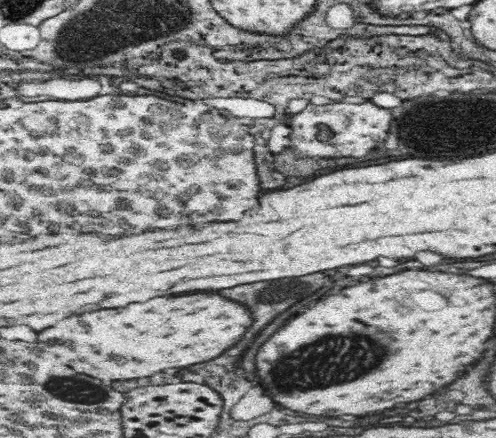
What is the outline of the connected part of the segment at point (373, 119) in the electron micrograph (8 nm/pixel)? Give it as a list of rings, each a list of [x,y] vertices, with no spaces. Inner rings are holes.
[[[346,99],[324,105],[308,103],[302,112],[291,114],[288,119],[288,127],[292,129],[288,147],[292,147],[296,153],[302,156],[320,156],[320,158],[332,158],[332,156],[362,158],[376,152],[384,144],[392,122],[392,111],[376,106],[370,99]],[[320,126],[328,126],[334,134],[328,140],[318,140]]]

